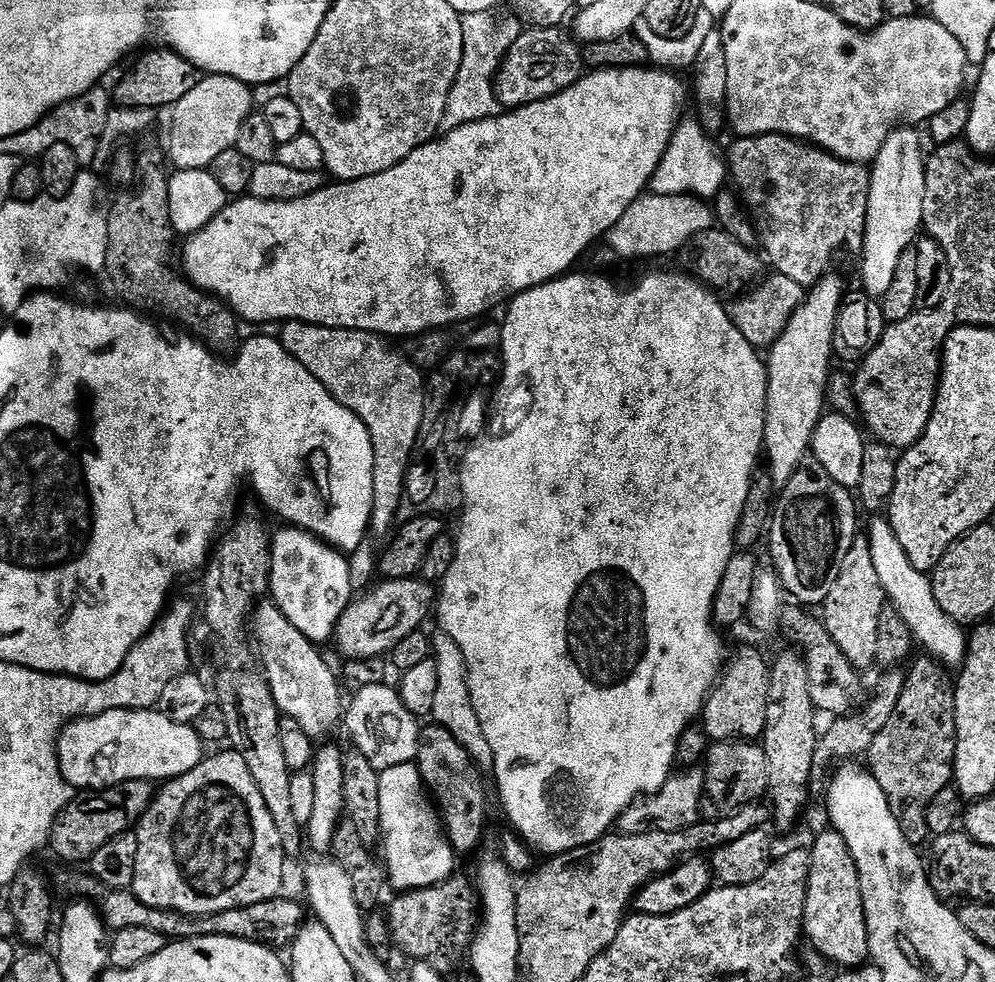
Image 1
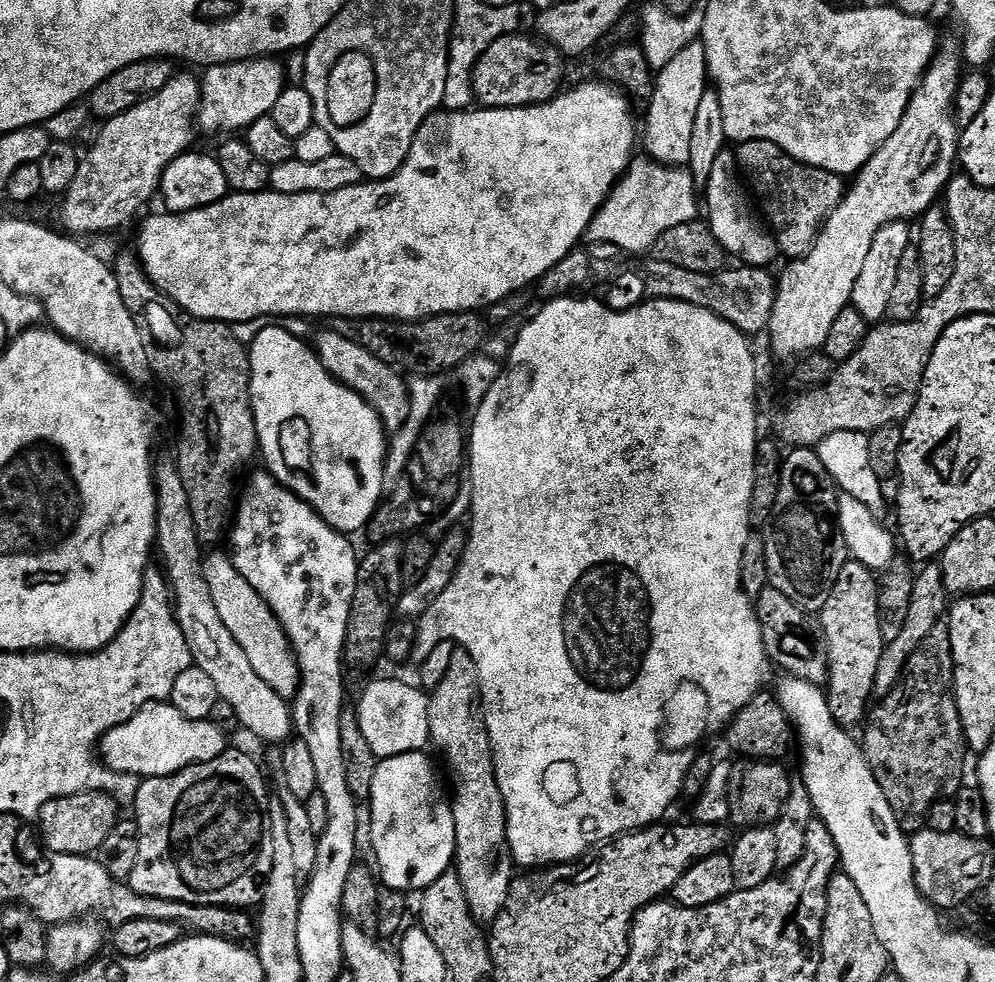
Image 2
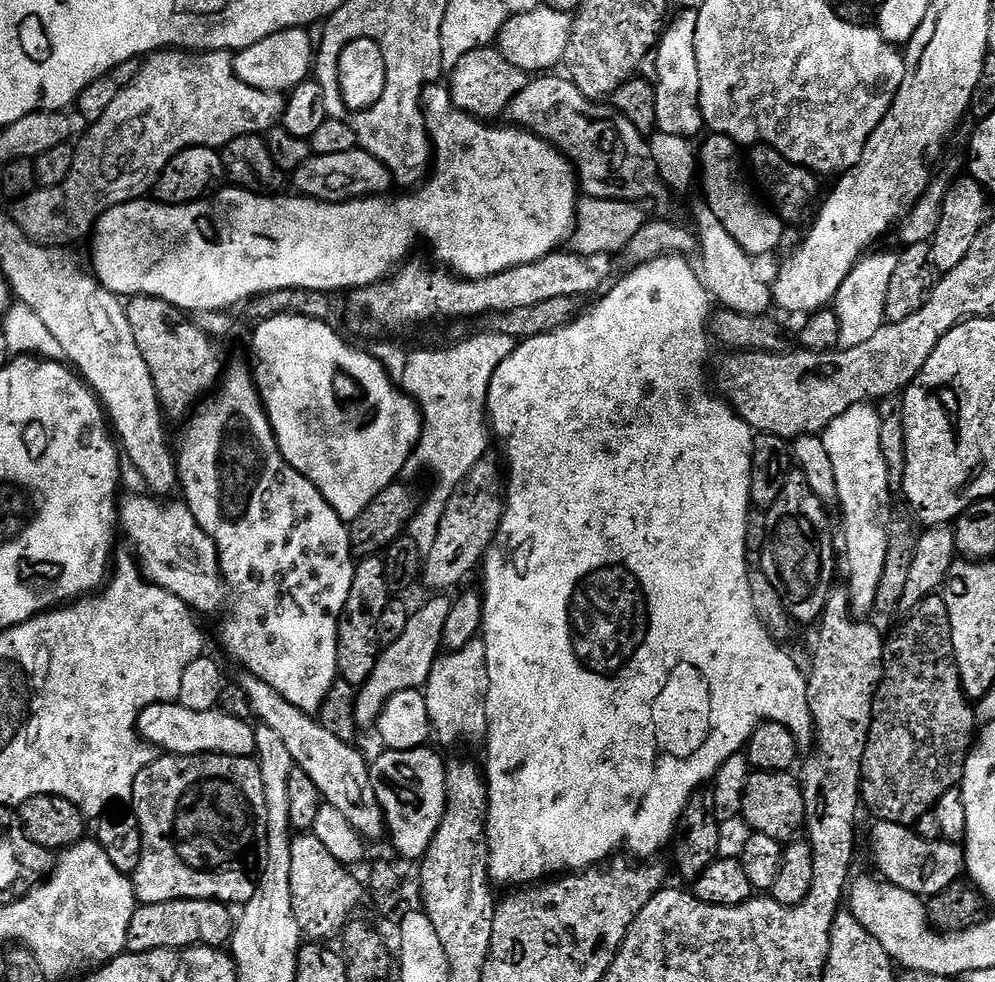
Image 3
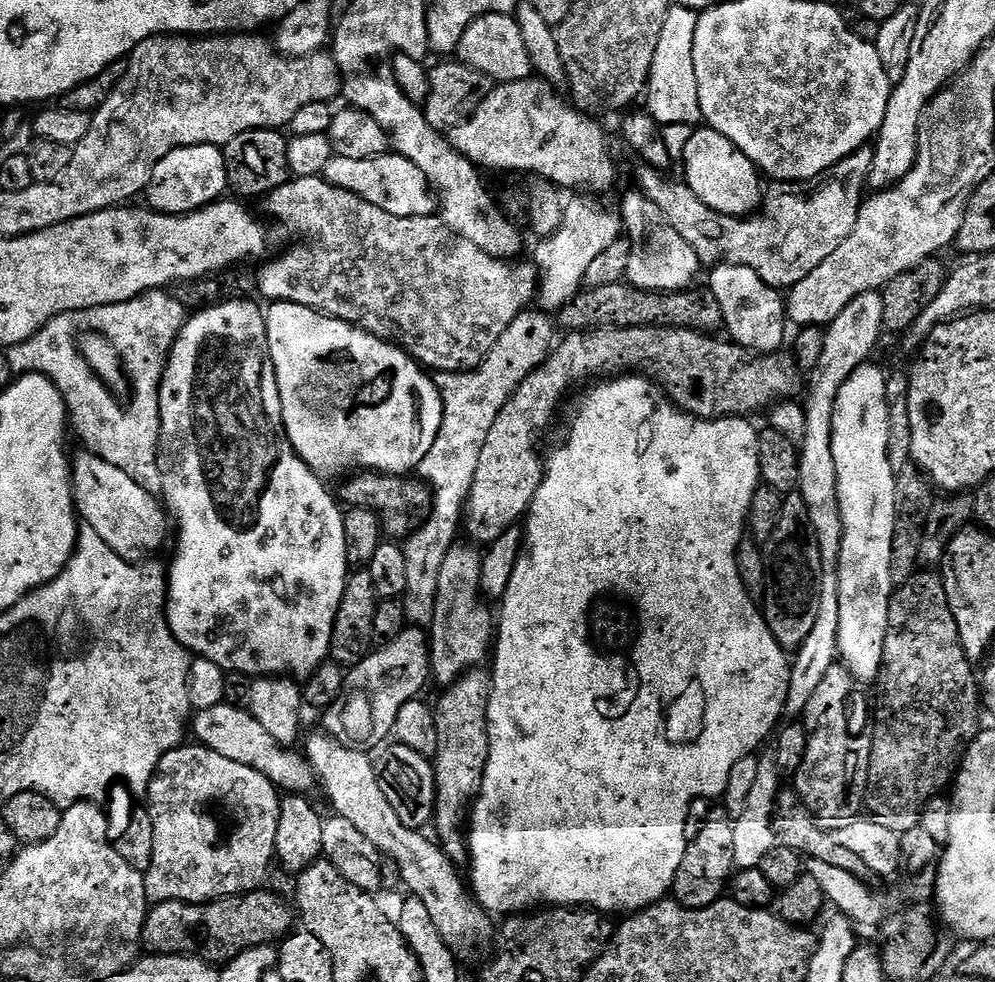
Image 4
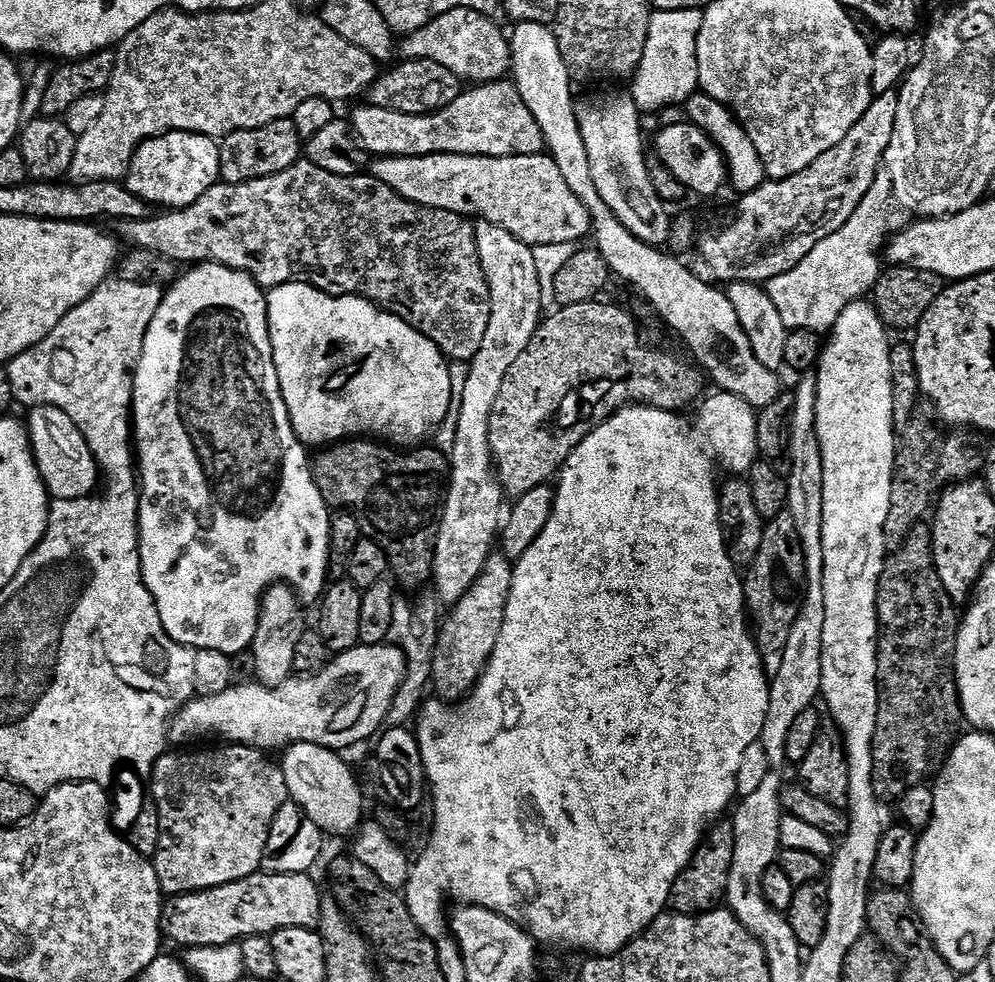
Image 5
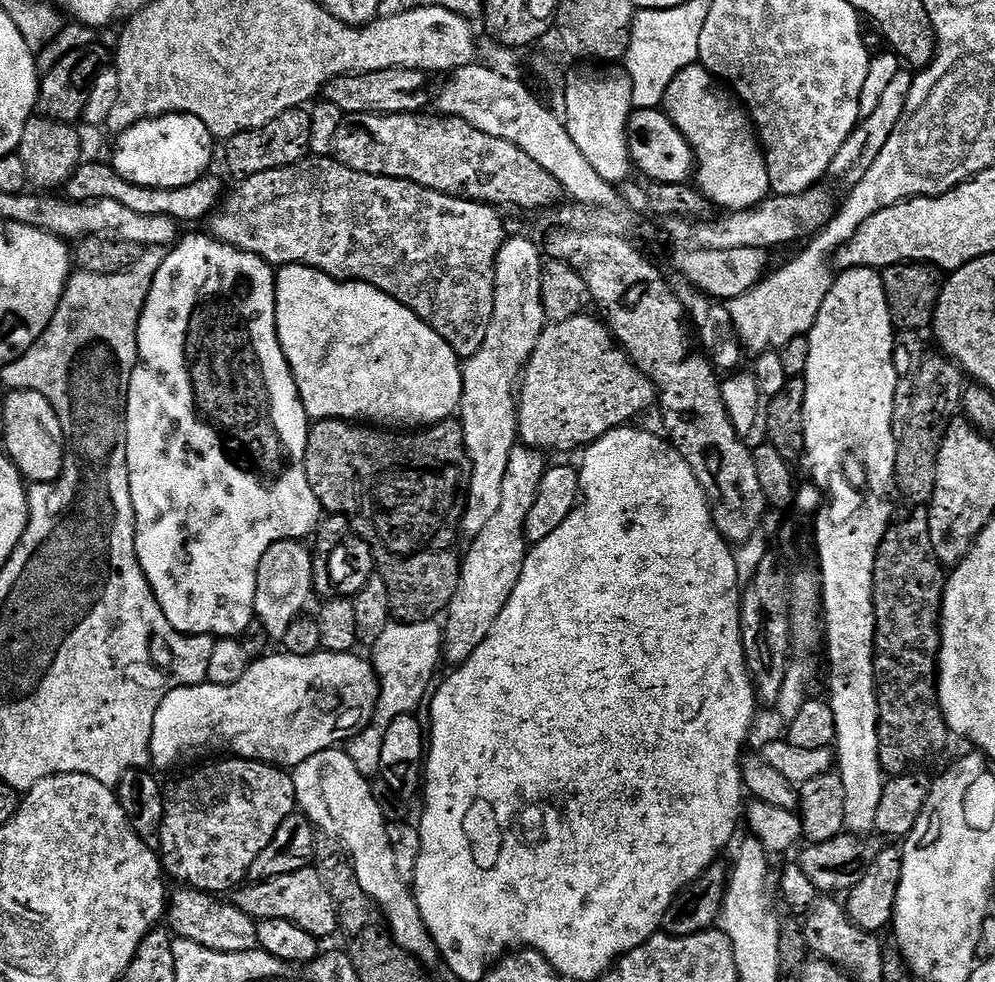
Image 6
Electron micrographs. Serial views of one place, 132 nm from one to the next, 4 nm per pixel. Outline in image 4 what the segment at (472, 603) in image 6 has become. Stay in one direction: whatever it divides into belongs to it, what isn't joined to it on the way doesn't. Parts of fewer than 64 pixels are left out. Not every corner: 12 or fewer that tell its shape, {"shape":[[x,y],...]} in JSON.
{"shape":[[492,678],[447,685],[436,718],[435,839],[467,865],[488,761]]}

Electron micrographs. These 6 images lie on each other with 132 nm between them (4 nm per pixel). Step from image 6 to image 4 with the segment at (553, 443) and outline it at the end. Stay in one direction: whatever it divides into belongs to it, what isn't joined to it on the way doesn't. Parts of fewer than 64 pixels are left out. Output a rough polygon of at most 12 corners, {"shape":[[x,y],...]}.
{"shape":[[689,328],[569,331],[482,442],[463,527],[517,527],[540,431],[583,380],[643,374],[702,420],[802,388],[791,355]]}

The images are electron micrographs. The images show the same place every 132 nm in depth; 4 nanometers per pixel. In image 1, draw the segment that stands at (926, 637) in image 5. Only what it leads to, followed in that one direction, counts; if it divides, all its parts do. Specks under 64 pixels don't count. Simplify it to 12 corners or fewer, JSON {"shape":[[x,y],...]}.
{"shape":[[911,661],[867,767],[902,834],[929,843],[927,808],[953,783],[956,698]]}

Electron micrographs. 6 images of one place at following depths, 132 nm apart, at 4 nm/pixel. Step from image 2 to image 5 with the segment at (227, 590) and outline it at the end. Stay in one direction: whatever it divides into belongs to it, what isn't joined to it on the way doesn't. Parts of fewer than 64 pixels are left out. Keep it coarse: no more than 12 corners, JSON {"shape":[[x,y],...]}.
{"shape":[[62,410],[26,419],[52,500],[87,500],[98,465]]}

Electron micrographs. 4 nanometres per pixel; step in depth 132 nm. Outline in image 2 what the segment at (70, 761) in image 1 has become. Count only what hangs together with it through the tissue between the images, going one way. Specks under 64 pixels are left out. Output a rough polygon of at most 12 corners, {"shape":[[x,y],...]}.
{"shape":[[153,702],[104,733],[107,767],[172,776],[229,751],[211,719]]}

